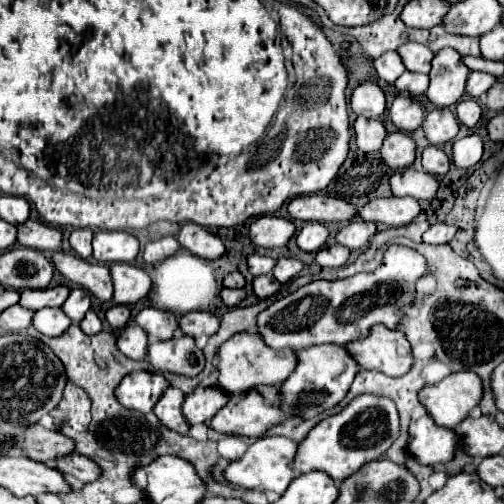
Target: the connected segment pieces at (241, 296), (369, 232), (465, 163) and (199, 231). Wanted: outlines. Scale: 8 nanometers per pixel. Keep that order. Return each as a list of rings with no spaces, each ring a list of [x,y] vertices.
[[[223,288],[223,290],[221,290],[221,300],[223,300],[225,306],[235,308],[235,306],[241,304],[241,300],[245,300],[245,290],[243,290],[243,288],[235,288],[235,290]]]
[[[349,222],[347,226],[343,226],[337,234],[337,242],[351,248],[351,250],[361,250],[369,244],[371,236],[377,232],[377,226],[373,222]]]
[[[477,134],[465,136],[461,140],[455,140],[453,144],[453,162],[459,168],[469,168],[477,164],[483,156],[483,140]]]
[[[187,222],[181,226],[177,240],[181,242],[185,250],[205,260],[215,260],[225,252],[225,246],[219,236],[207,232],[203,226],[193,224],[193,222]]]

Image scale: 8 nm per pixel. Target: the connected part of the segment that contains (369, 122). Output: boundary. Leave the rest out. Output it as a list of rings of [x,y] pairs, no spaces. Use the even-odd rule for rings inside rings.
[[[357,116],[355,136],[357,136],[357,146],[363,152],[375,152],[375,150],[381,148],[383,138],[387,136],[387,130],[385,130],[385,124],[379,118]]]

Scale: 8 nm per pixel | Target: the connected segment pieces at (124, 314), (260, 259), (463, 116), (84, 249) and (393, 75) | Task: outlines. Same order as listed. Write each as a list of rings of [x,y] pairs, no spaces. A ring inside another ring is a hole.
[[[113,306],[113,308],[107,310],[105,320],[109,322],[109,326],[111,326],[113,330],[121,330],[121,328],[125,328],[125,326],[129,324],[129,320],[131,320],[131,310],[129,310],[127,306]]]
[[[251,254],[247,256],[247,264],[249,264],[249,272],[253,276],[261,276],[261,274],[271,274],[275,260],[269,256],[259,256],[259,254]]]
[[[463,98],[459,104],[457,104],[457,118],[465,124],[465,126],[475,126],[477,120],[481,118],[481,104],[475,100],[475,98]]]
[[[85,228],[73,230],[69,236],[69,244],[81,258],[91,258],[91,238],[93,238],[91,230],[85,230]]]
[[[391,50],[391,52],[385,52],[383,56],[379,56],[375,60],[375,70],[377,70],[377,76],[389,84],[393,84],[407,68],[403,64],[403,60],[399,58],[399,52]]]

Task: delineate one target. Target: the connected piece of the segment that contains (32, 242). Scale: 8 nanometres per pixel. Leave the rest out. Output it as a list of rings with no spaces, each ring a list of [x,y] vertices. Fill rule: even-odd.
[[[27,220],[25,224],[17,226],[17,242],[25,248],[35,248],[35,250],[49,250],[57,252],[61,248],[61,230],[47,226],[39,220]]]

